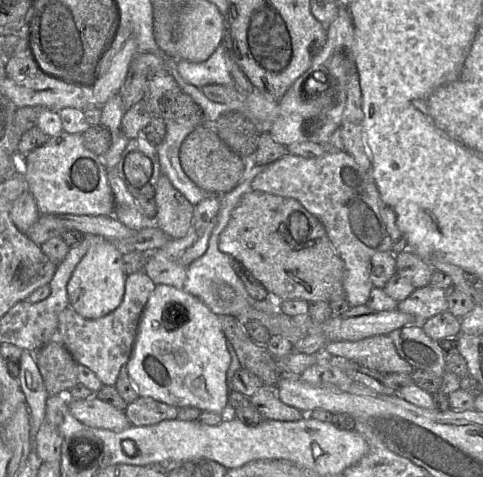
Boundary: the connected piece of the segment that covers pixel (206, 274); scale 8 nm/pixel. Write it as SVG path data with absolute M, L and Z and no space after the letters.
M251 164L247 177L232 191L220 196L220 210L216 218L215 226L211 234L208 249L204 255L194 260L187 266L187 278L183 289L202 300L209 309L217 315L229 315L240 319L241 311L253 303L244 283L235 272L231 256L219 249L219 237L227 226L231 213L238 205L243 195L250 190L251 181L254 178Z

